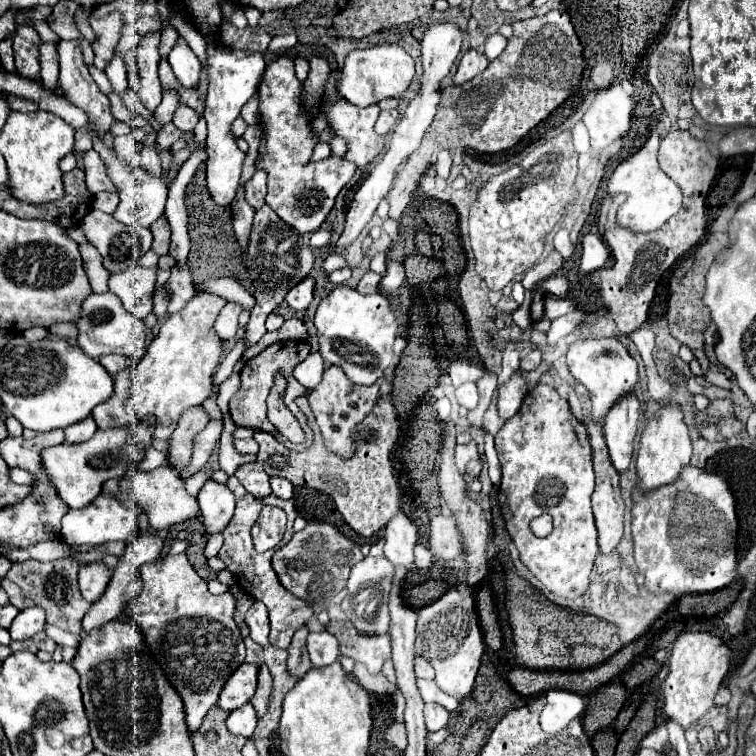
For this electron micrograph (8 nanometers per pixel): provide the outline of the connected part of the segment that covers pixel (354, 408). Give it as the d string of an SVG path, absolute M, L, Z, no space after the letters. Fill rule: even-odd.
M331 365L325 369L321 383L309 393L309 405L311 405L311 411L315 413L315 419L321 427L325 441L327 441L325 445L329 449L337 451L341 457L351 457L351 455L347 455L347 451L351 447L351 431L359 421L363 421L363 417L371 411L371 407L379 399L379 385L383 381L385 379L379 379L371 387L357 387L355 383L351 383L345 377L343 371L339 371L339 367Z

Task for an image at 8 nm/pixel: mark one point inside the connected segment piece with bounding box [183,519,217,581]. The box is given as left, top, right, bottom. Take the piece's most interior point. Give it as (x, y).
(194, 531)

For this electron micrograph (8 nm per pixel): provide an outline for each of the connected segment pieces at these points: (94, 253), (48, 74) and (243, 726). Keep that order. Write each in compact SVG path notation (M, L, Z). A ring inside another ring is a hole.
M81 243L81 245L79 245L79 251L81 251L81 257L83 257L83 267L85 267L85 273L87 273L87 277L89 277L91 289L93 289L95 293L105 293L105 291L109 291L109 289L107 289L109 273L107 273L107 269L103 267L103 259L101 259L99 251L97 251L91 243Z
M45 41L39 45L39 65L41 65L41 81L45 89L53 89L59 77L57 63L57 45L59 41Z
M251 703L235 709L229 717L227 717L227 729L233 735L243 735L243 737L251 737L253 731L257 727L257 715Z

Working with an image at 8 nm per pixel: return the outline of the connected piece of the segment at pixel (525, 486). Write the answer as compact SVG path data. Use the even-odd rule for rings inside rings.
M539 383L533 387L519 413L503 425L503 429L495 435L495 449L499 453L503 479L499 487L499 507L507 523L507 531L513 543L519 549L519 557L525 567L557 597L575 599L585 593L589 585L589 573L593 567L593 559L597 555L597 529L591 513L591 493L595 485L593 477L593 461L591 461L591 445L589 435L583 423L571 413L567 399L563 399L553 387ZM541 507L545 513L553 517L553 531L547 537L535 537L529 523L533 517L541 515Z

